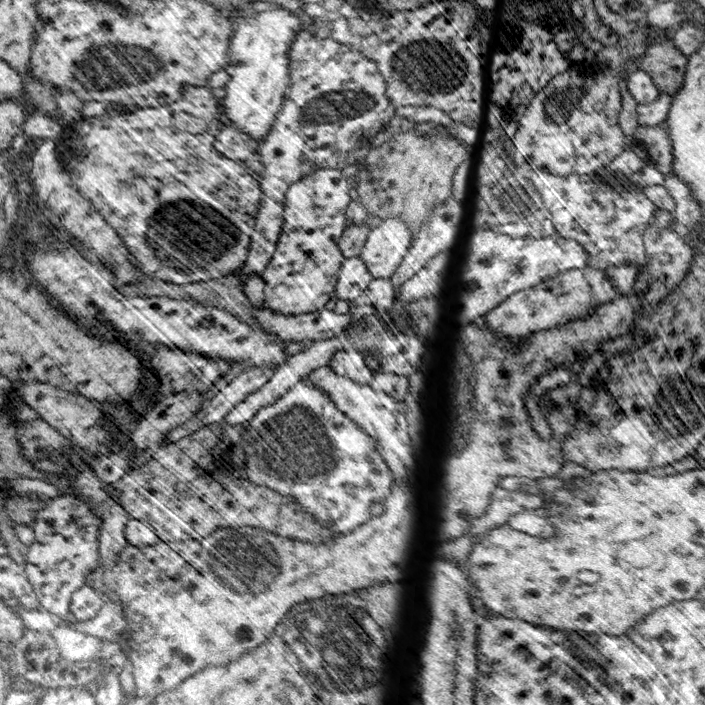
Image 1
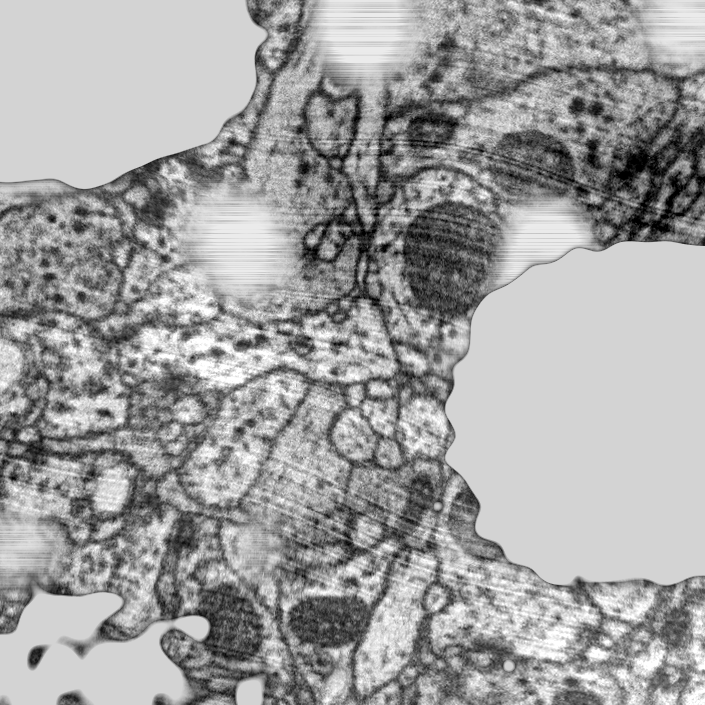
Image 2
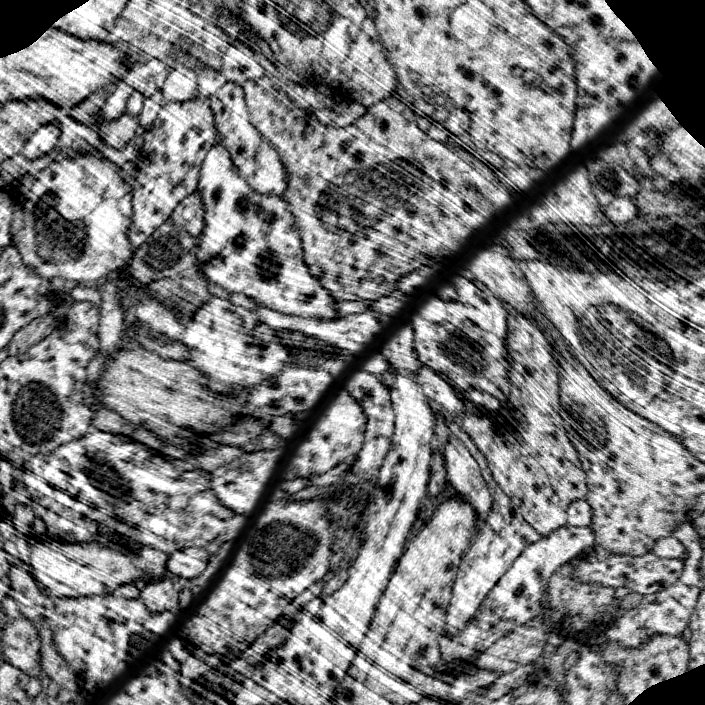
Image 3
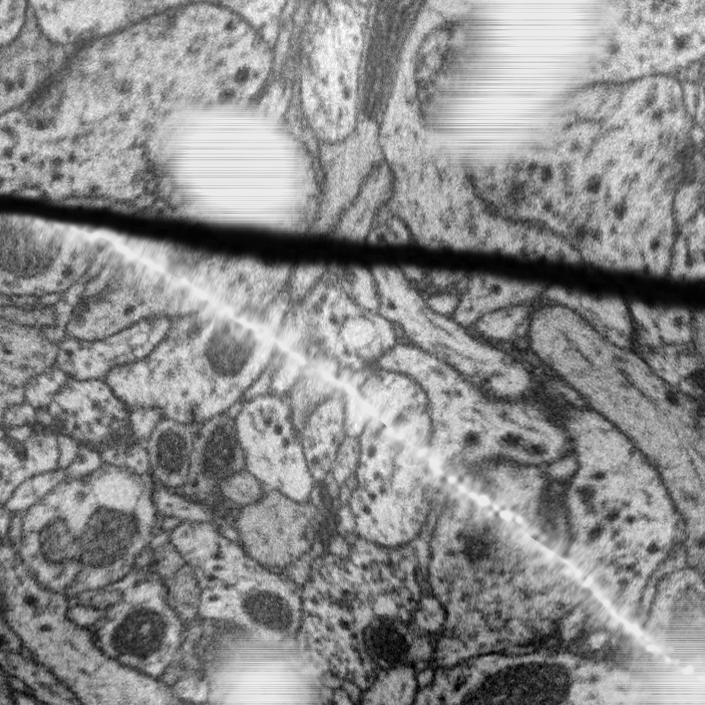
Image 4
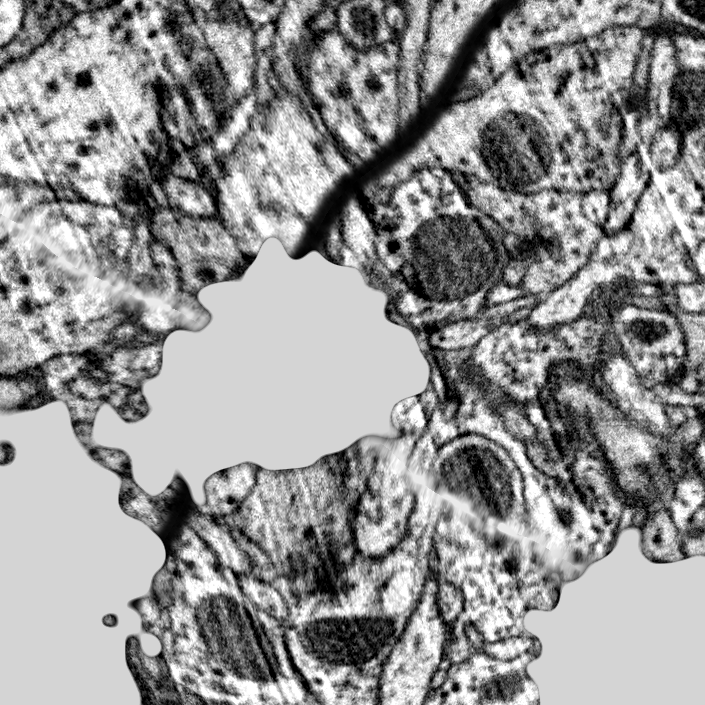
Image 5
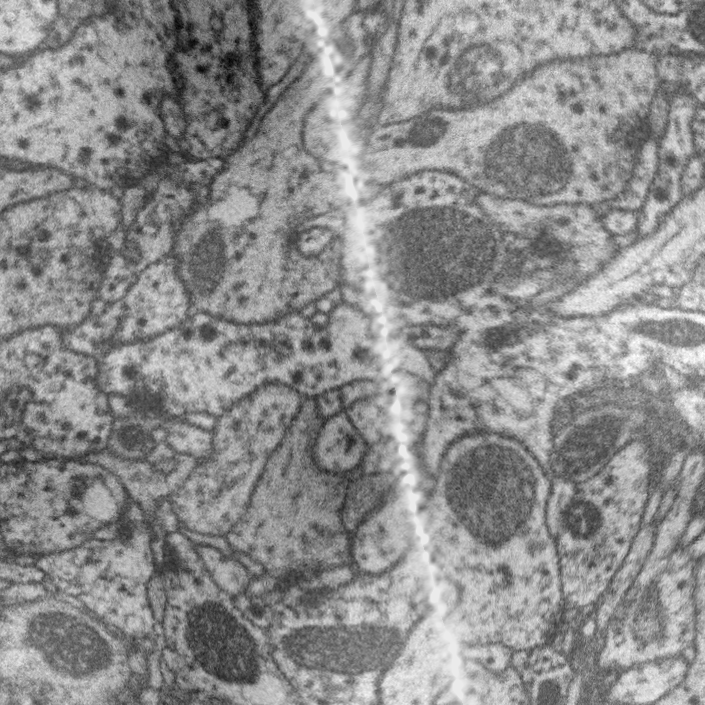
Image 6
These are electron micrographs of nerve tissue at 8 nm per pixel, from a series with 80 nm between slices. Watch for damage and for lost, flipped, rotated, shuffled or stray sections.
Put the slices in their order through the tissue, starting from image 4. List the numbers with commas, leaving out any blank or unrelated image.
4, 3, 1, 5, 6, 2

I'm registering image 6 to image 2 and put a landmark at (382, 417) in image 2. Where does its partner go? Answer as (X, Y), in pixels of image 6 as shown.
(371, 417)

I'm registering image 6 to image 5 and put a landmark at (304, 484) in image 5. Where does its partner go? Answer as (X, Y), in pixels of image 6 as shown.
(295, 509)

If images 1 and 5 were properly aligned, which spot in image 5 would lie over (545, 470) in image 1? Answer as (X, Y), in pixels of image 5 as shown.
(165, 213)

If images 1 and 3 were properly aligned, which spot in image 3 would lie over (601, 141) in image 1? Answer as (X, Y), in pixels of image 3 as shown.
(98, 177)

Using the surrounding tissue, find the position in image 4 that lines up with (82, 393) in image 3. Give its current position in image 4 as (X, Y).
(266, 567)

